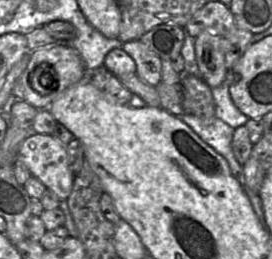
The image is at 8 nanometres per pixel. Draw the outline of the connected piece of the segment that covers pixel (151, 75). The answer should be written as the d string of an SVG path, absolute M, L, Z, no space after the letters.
M140 40L124 43L123 49L134 59L136 75L152 86L158 85L161 81L162 60Z

